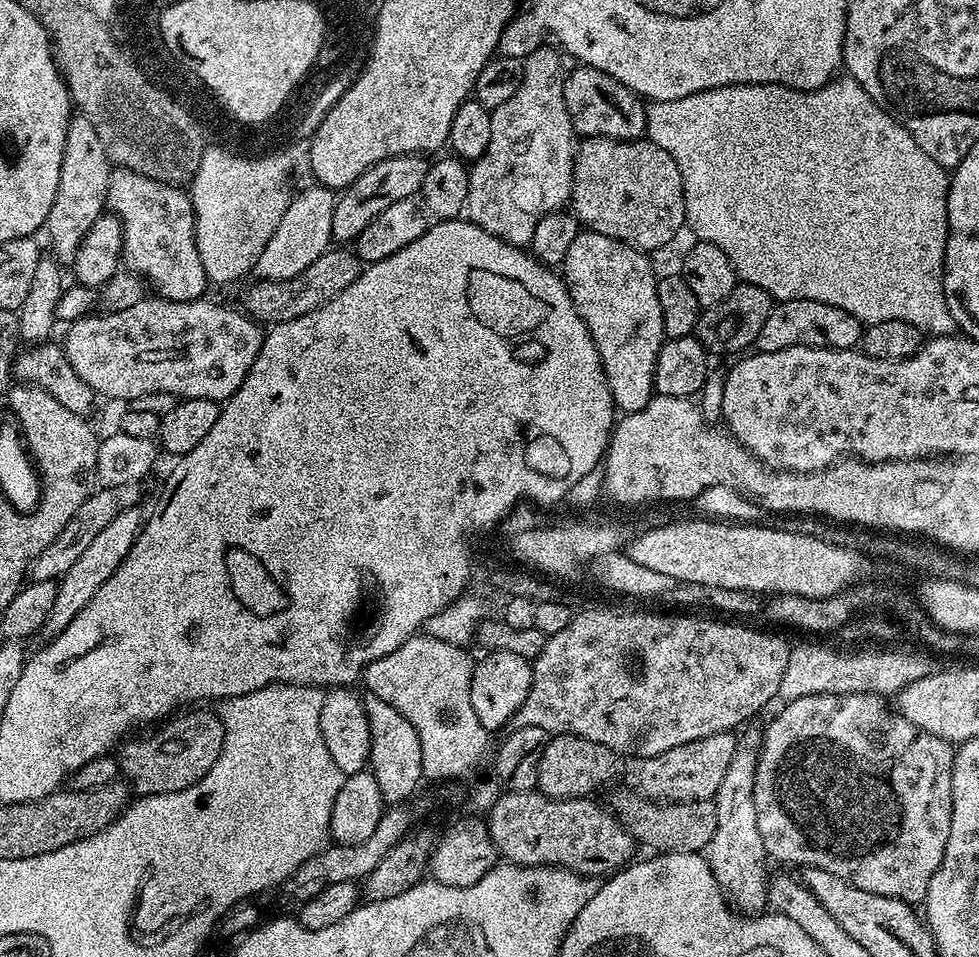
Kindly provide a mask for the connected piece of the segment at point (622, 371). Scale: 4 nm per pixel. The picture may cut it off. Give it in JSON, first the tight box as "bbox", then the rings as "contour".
{"bbox":[562,230,666,414],"contour":[[[582,230],[574,238],[570,250],[566,250],[566,258],[562,265],[562,279],[568,288],[570,298],[590,334],[594,338],[594,346],[598,346],[600,361],[606,374],[606,382],[610,386],[613,405],[627,414],[642,410],[651,402],[656,383],[656,363],[660,348],[666,339],[662,326],[662,306],[658,306],[658,290],[656,289],[657,273],[652,273],[652,264],[647,255],[639,252],[621,240],[610,238],[606,234]]]}

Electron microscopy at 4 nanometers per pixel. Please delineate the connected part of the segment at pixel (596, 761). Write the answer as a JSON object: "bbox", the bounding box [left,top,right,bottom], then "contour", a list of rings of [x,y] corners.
{"bbox":[536,736,621,800],"contour":[[[557,736],[549,739],[546,750],[536,767],[536,788],[555,800],[569,800],[579,796],[588,798],[608,784],[620,772],[621,757],[614,750],[581,736]]]}

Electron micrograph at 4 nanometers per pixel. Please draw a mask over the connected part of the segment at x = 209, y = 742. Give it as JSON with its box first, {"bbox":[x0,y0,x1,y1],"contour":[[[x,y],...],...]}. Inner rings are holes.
{"bbox":[119,711,224,797],"contour":[[[215,711],[183,712],[152,730],[157,732],[141,740],[125,739],[119,745],[120,776],[130,782],[131,791],[137,797],[186,790],[207,776],[210,766],[218,762],[224,741],[224,724],[219,715]]]}

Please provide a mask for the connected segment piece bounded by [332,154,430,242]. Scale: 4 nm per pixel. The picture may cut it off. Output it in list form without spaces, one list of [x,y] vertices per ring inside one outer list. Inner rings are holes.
[[[413,154],[411,156],[391,156],[389,160],[378,162],[370,166],[354,182],[350,182],[347,188],[337,195],[334,206],[334,222],[332,223],[332,239],[355,241],[356,236],[362,232],[386,206],[394,206],[394,202],[412,200],[413,197],[423,189],[424,179],[428,173],[430,164],[423,155]]]

